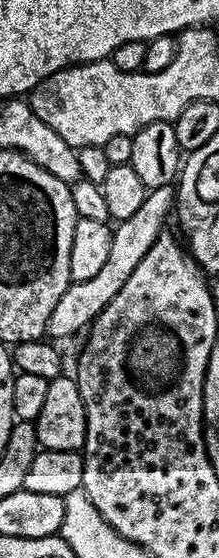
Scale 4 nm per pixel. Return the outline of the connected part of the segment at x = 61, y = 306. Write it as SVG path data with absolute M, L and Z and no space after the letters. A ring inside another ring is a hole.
M173 187L151 188L146 193L144 206L140 206L136 214L117 221L113 229L112 246L108 249L108 258L102 269L92 278L73 281L70 288L64 290L60 302L56 302L56 310L52 310L52 318L48 318L46 327L51 337L74 336L81 328L82 331L89 329L96 317L104 310L104 306L108 306L108 302L112 302L112 298L120 294L120 286L124 286L124 282L128 282L128 274L132 274L132 270L140 266L140 258L144 258L144 254L152 250L152 242L160 238L160 234L167 227L166 219L169 216L171 219L175 208L176 192Z

